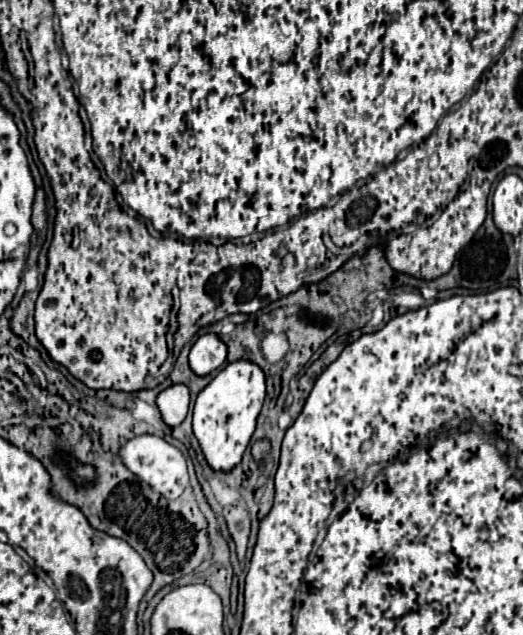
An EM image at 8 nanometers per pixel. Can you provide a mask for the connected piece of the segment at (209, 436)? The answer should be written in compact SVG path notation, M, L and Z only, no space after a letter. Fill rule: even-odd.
M236 360L222 368L216 378L198 394L194 404L194 434L208 464L214 470L230 470L240 460L256 428L256 418L266 398L266 376L250 360Z

